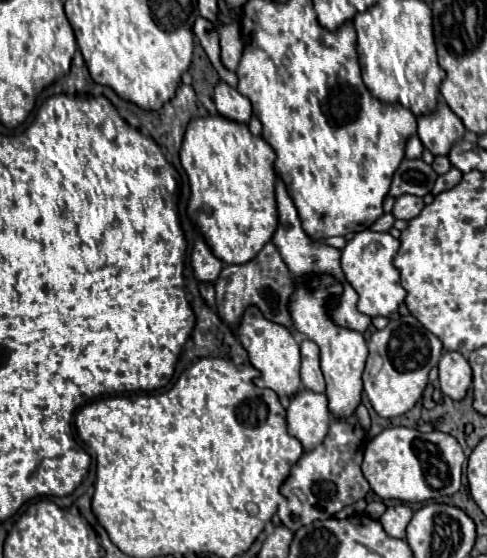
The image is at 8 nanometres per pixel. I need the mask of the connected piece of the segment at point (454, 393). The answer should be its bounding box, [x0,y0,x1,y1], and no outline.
[439,350,471,400]

